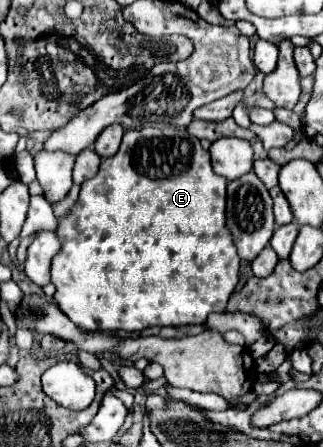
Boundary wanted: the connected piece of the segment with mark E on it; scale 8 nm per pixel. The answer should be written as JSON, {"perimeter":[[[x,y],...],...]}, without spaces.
{"perimeter":[[[141,127],[141,129],[125,131],[119,151],[113,157],[103,159],[99,175],[83,183],[75,211],[71,211],[67,219],[59,221],[57,235],[61,239],[61,251],[53,257],[53,263],[51,263],[51,283],[57,287],[53,297],[59,303],[59,307],[67,313],[67,317],[75,325],[83,327],[85,331],[127,331],[127,333],[137,333],[153,325],[179,327],[189,323],[205,323],[209,313],[225,311],[227,301],[235,291],[235,285],[239,283],[239,263],[241,263],[231,231],[225,225],[225,189],[227,189],[227,179],[213,171],[209,151],[205,151],[199,145],[199,139],[195,139],[187,129]]]}

